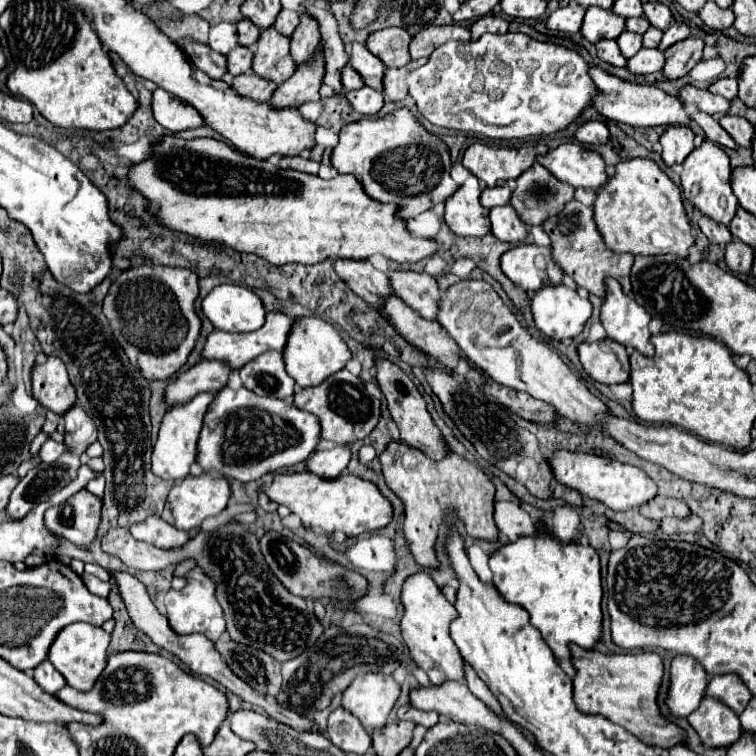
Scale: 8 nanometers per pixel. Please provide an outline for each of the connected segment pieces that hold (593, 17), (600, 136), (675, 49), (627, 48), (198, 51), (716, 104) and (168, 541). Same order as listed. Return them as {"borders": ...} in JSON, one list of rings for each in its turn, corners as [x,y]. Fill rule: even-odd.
{"borders":[[[[599,6],[587,8],[581,34],[589,42],[599,42],[601,38],[617,38],[623,30],[625,30],[625,18],[621,18],[619,14]]],[[[587,122],[583,126],[579,126],[575,138],[583,144],[591,144],[591,146],[601,146],[609,140],[609,128],[603,122]]],[[[693,36],[669,46],[665,50],[665,66],[663,66],[665,78],[685,76],[701,60],[703,48],[705,48],[705,42]]],[[[625,30],[625,32],[617,38],[617,44],[619,44],[621,52],[625,54],[625,58],[631,58],[631,56],[635,56],[635,54],[641,50],[641,46],[643,46],[643,36]]],[[[191,42],[185,48],[185,54],[189,56],[189,60],[199,68],[205,70],[205,74],[209,74],[215,80],[221,80],[223,74],[227,74],[227,58],[223,54],[217,54],[215,50],[211,50],[205,44],[199,42]]],[[[685,84],[681,90],[679,90],[679,98],[681,102],[689,104],[689,106],[695,106],[699,108],[701,112],[707,112],[707,114],[715,114],[715,112],[727,112],[729,108],[729,100],[721,98],[721,96],[715,96],[707,90],[701,90],[701,88],[695,88],[691,84]]],[[[159,516],[147,518],[145,522],[133,526],[131,532],[141,542],[149,542],[149,544],[155,544],[159,548],[169,548],[169,550],[171,548],[181,548],[189,540],[189,534],[187,532],[169,526]]]]}

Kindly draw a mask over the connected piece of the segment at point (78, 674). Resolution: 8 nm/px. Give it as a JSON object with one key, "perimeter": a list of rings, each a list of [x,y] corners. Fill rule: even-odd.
{"perimeter":[[[73,622],[55,636],[47,660],[65,676],[69,686],[77,690],[91,690],[93,682],[99,678],[99,674],[107,664],[107,646],[109,646],[109,634],[103,628],[87,622]]]}

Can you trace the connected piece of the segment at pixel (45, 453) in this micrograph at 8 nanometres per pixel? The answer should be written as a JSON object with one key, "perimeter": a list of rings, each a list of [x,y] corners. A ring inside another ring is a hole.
{"perimeter":[[[47,440],[43,446],[41,446],[41,458],[43,458],[43,462],[55,462],[61,454],[65,454],[69,448],[65,446],[65,444],[59,444],[59,442],[55,442],[55,440]]]}

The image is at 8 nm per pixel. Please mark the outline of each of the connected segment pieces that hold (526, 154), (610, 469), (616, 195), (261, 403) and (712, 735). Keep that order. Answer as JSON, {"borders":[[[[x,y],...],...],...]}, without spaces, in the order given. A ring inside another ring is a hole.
{"borders":[[[[471,144],[465,154],[463,154],[463,166],[475,174],[479,180],[483,180],[487,186],[495,186],[499,180],[515,180],[521,172],[525,172],[527,168],[531,168],[531,164],[535,162],[537,154],[545,154],[549,148],[545,146],[523,146],[519,150],[513,148],[493,148],[493,146],[485,146],[485,144]]],[[[559,450],[553,454],[549,464],[555,472],[555,478],[561,484],[565,484],[565,486],[569,486],[569,488],[593,498],[593,500],[603,502],[611,510],[631,510],[631,508],[639,510],[645,502],[651,502],[657,496],[655,482],[641,468],[631,466],[631,464],[623,464],[615,458]]],[[[631,158],[619,162],[615,166],[615,176],[597,192],[593,210],[597,230],[613,252],[643,256],[671,253],[685,258],[687,248],[693,244],[681,192],[653,160]]],[[[223,388],[209,404],[203,430],[197,442],[197,462],[205,474],[227,480],[259,480],[267,472],[279,472],[303,462],[319,442],[321,426],[309,412],[285,404],[279,398],[265,398],[247,388]]],[[[703,698],[701,706],[687,720],[705,748],[729,748],[743,734],[739,716],[713,698]]]]}

